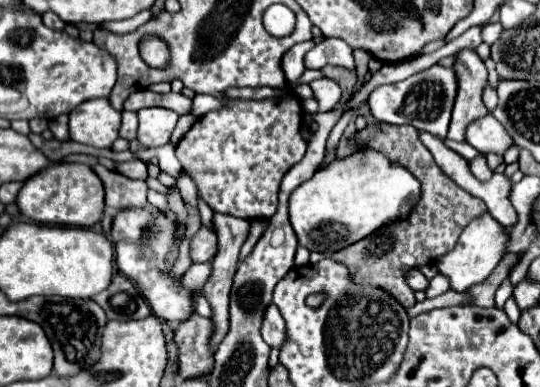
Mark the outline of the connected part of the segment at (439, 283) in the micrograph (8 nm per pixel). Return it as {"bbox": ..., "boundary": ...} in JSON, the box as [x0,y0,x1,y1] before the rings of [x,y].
{"bbox":[426,275,450,297],"boundary":[[[436,275],[436,277],[430,281],[428,289],[426,289],[426,297],[436,297],[436,295],[442,295],[446,289],[450,289],[450,285],[448,285],[446,277],[444,277],[444,275]]]}

